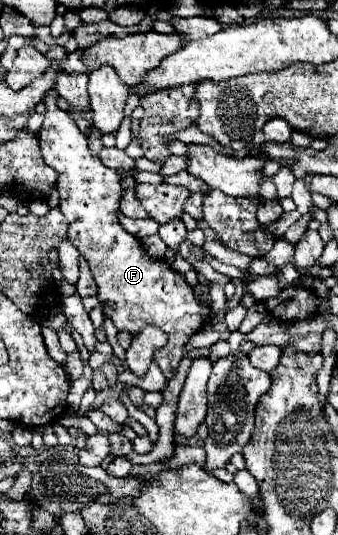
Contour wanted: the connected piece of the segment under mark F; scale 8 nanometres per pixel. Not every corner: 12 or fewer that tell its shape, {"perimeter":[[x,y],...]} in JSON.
{"perimeter":[[58,93],[40,151],[58,173],[68,239],[118,331],[168,333],[172,379],[210,321],[184,275],[120,225],[120,177]]}

